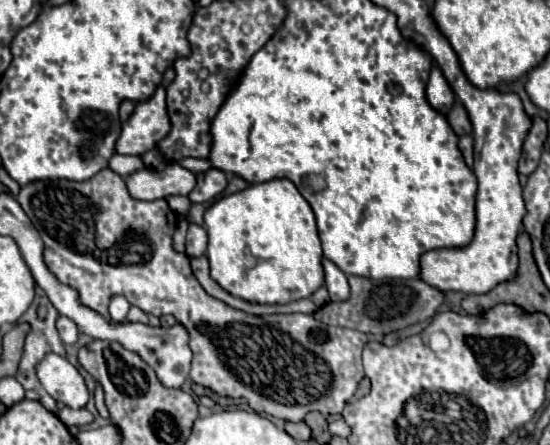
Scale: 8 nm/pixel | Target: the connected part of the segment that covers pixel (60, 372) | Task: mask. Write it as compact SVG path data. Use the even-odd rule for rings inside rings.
M49 353L37 365L37 377L41 387L55 399L63 401L71 409L81 409L89 401L89 389L83 375L65 357Z

